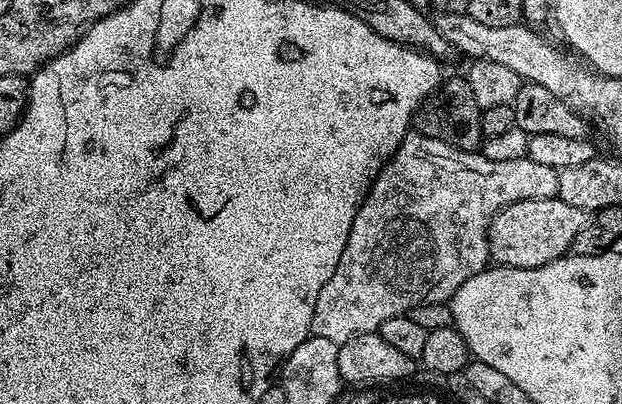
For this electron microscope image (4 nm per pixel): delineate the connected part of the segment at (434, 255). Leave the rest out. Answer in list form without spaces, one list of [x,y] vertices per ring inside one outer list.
[[[407,133],[404,141],[396,149],[389,163],[385,163],[382,171],[370,184],[356,217],[352,221],[352,229],[348,233],[348,245],[344,245],[344,253],[340,253],[340,265],[336,265],[336,273],[328,277],[328,285],[320,289],[320,297],[316,297],[316,309],[312,313],[312,325],[310,334],[316,337],[328,337],[328,341],[341,345],[354,335],[368,335],[377,332],[378,326],[388,317],[396,317],[409,313],[416,305],[425,303],[446,303],[468,281],[468,277],[476,277],[476,273],[485,271],[491,262],[488,249],[488,229],[490,222],[508,205],[516,201],[528,201],[529,199],[553,199],[558,194],[558,171],[550,169],[548,165],[540,165],[531,159],[517,159],[516,161],[488,161],[478,151],[461,151],[452,145],[448,145],[439,139],[433,139],[427,135]]]

